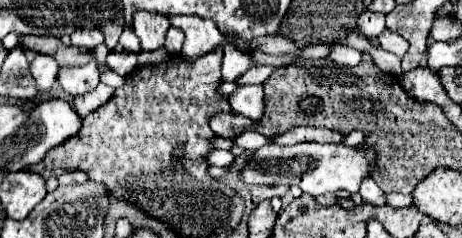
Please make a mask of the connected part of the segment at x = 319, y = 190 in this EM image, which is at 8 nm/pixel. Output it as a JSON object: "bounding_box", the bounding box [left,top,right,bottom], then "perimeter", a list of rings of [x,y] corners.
{"bounding_box":[244,143,376,195],"perimeter":[[[296,143],[292,147],[266,145],[254,153],[254,159],[244,169],[244,181],[256,185],[298,185],[304,193],[324,195],[340,189],[358,193],[360,183],[372,177],[376,169],[376,147],[360,143],[348,147],[344,143]]]}

